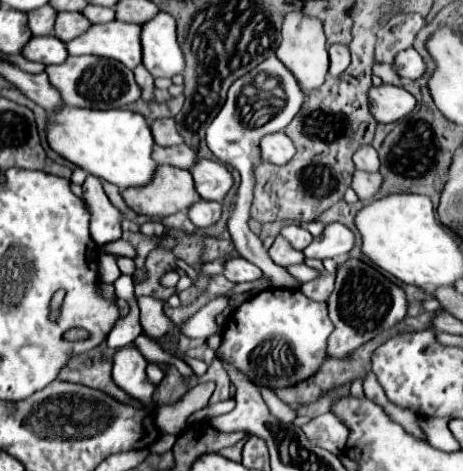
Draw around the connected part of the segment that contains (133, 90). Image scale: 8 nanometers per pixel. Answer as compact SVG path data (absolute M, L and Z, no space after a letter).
M69 56L63 64L45 68L49 82L61 94L61 102L77 108L93 110L111 110L123 108L141 98L141 88L137 86L133 72L117 60L99 58L99 56Z

